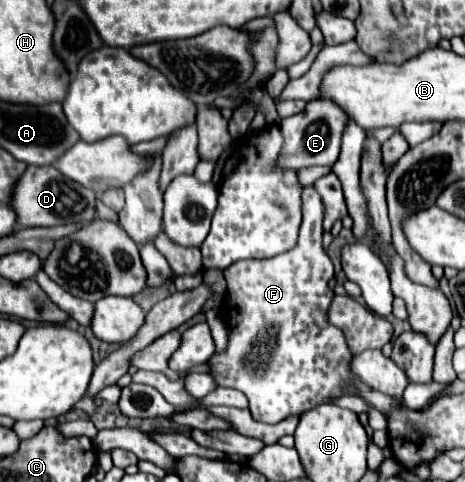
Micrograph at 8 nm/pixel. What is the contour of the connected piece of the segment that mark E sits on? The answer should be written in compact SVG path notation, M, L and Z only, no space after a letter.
M332 99L308 101L302 113L296 113L280 121L280 129L284 135L284 155L280 155L280 163L284 163L284 167L296 167L296 169L312 165L332 167L340 153L340 137L346 121L348 115L344 115L344 109Z

